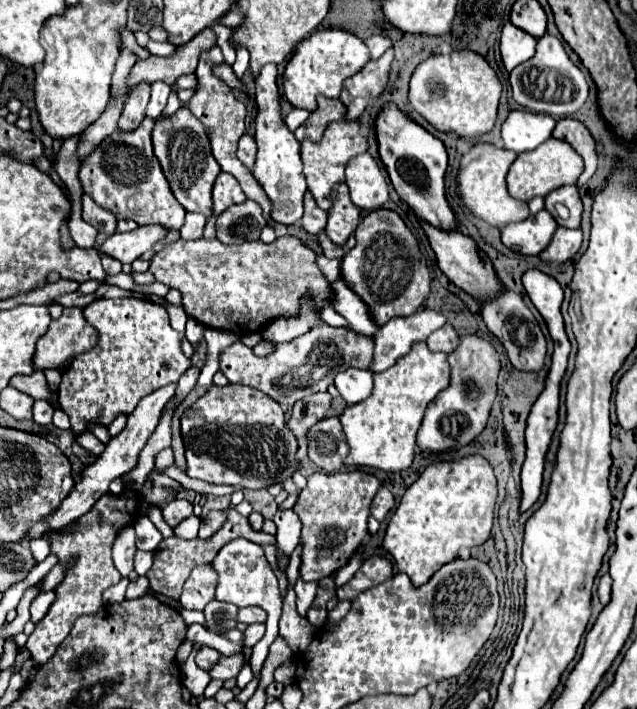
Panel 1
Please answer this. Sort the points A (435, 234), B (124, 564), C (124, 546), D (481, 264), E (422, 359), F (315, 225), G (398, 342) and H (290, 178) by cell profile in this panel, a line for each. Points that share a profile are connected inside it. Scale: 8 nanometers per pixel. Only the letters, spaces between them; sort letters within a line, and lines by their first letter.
A D
B C
E
F
G
H

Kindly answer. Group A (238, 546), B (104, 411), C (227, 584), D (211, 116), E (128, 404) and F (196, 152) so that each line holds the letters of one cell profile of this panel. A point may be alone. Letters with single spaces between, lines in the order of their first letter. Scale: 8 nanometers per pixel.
A C
B E
D
F

